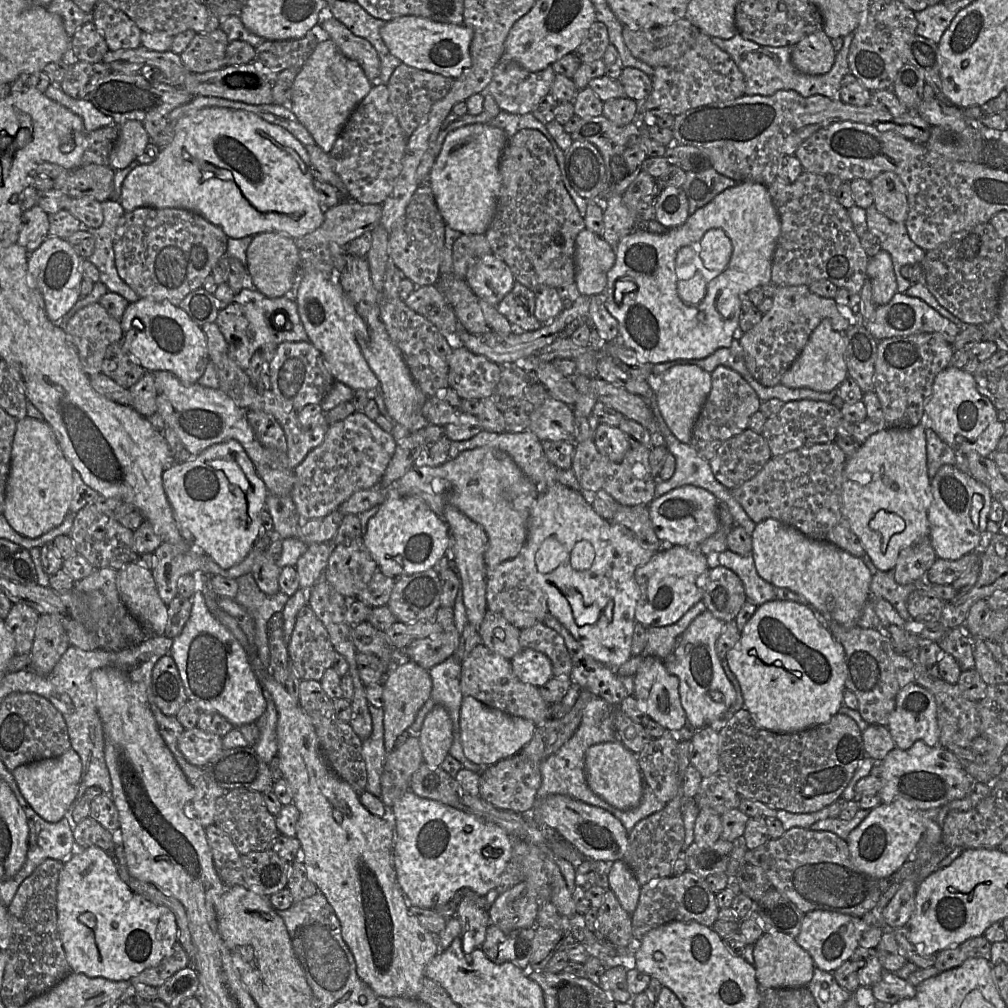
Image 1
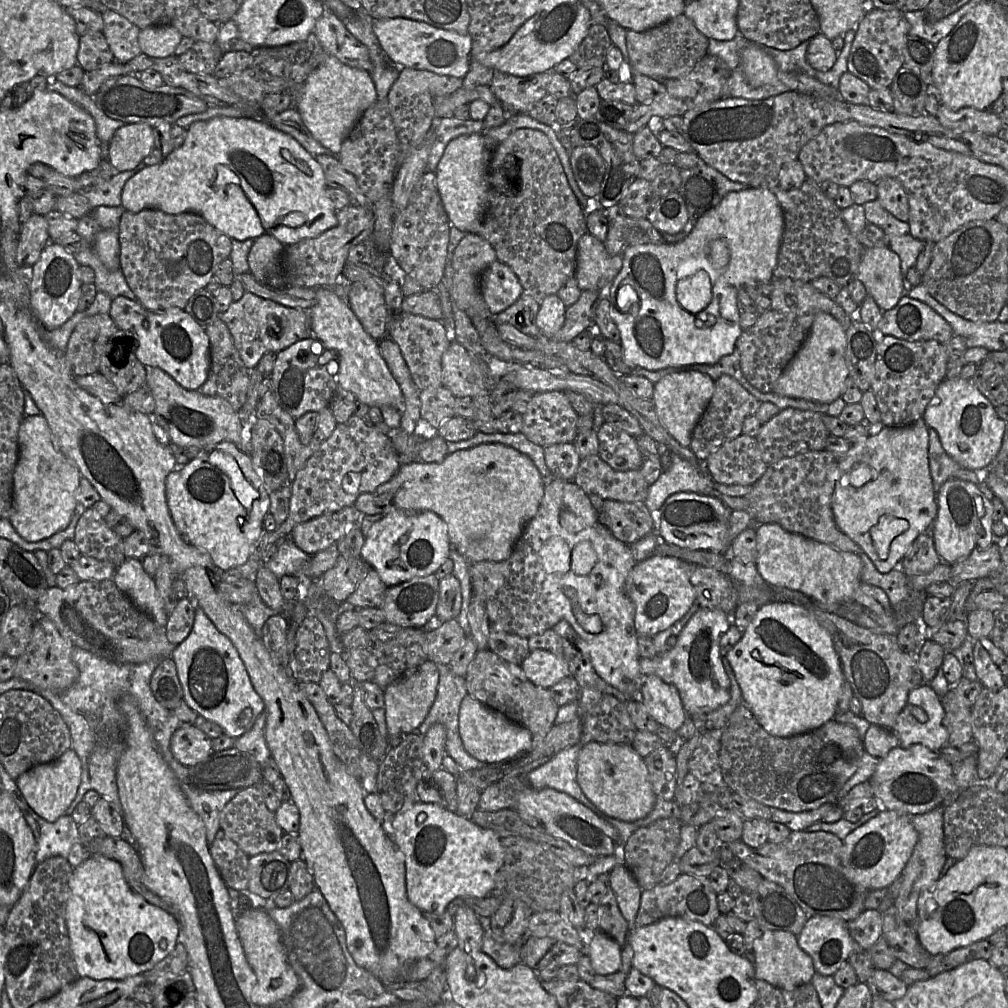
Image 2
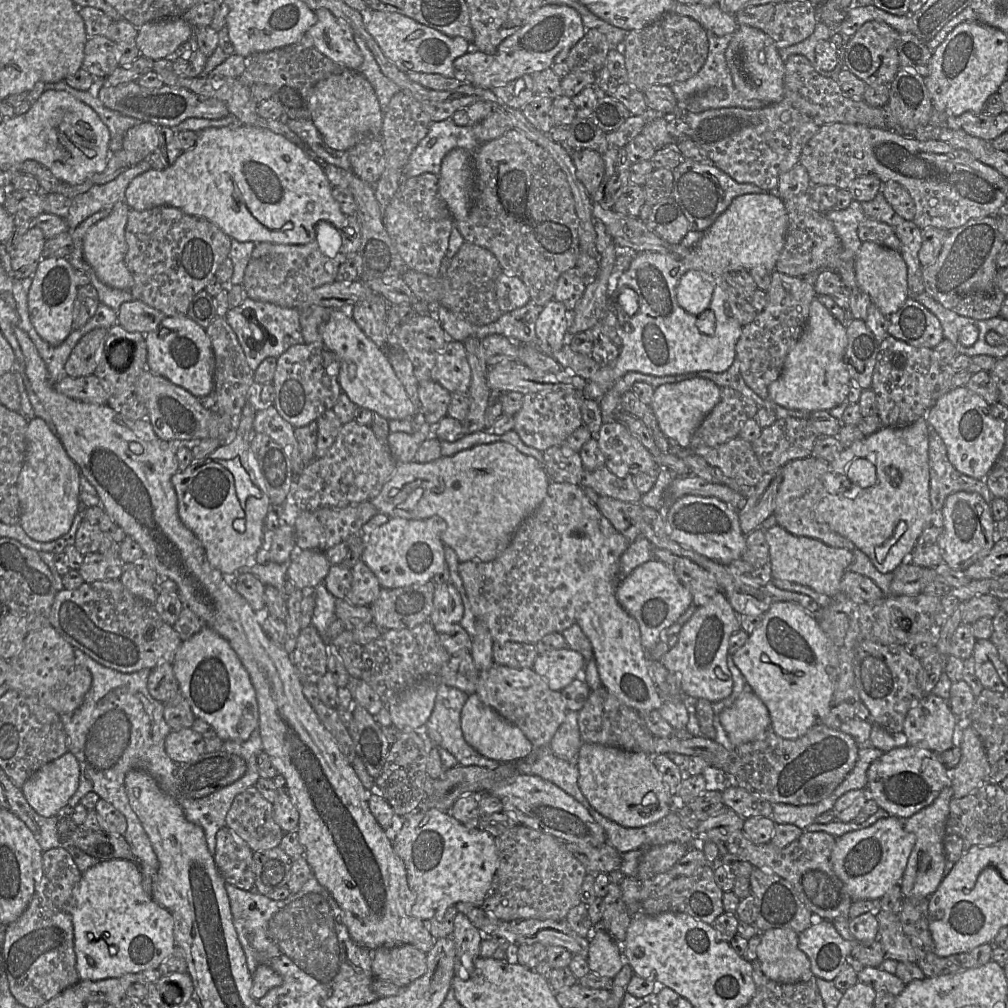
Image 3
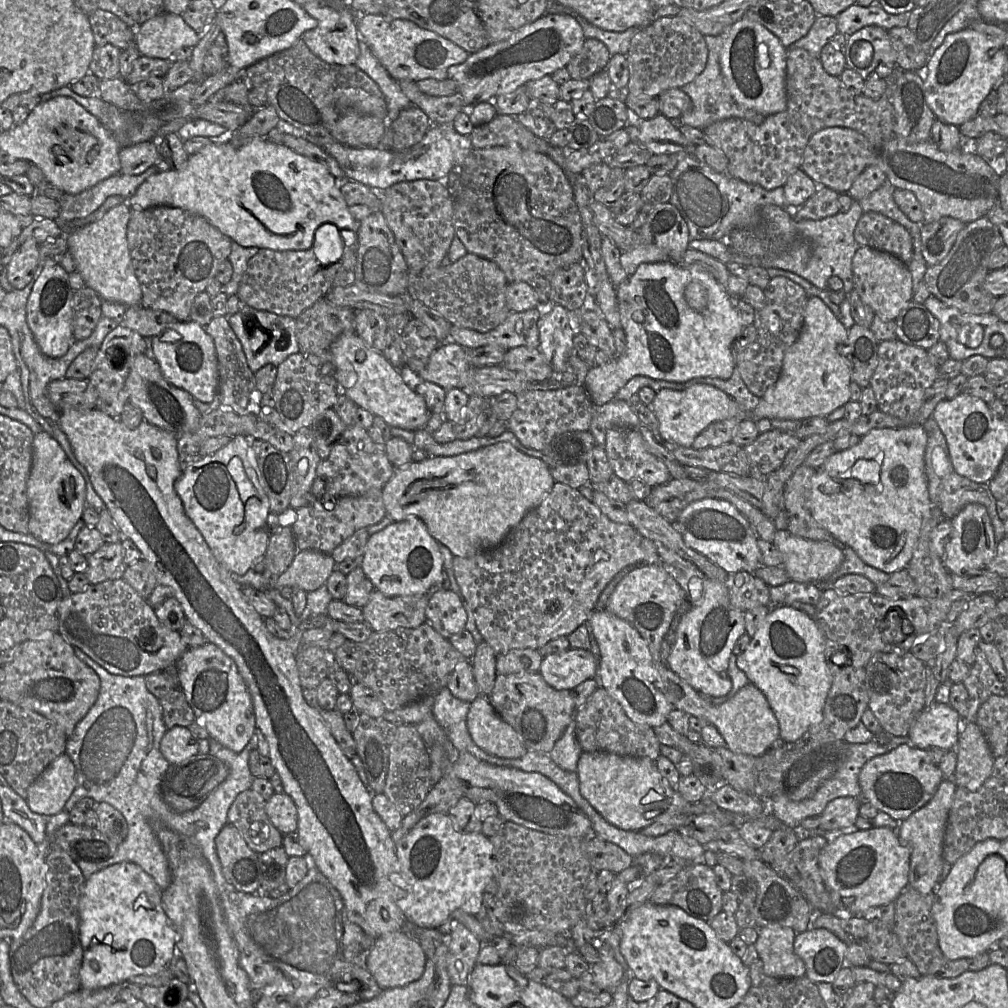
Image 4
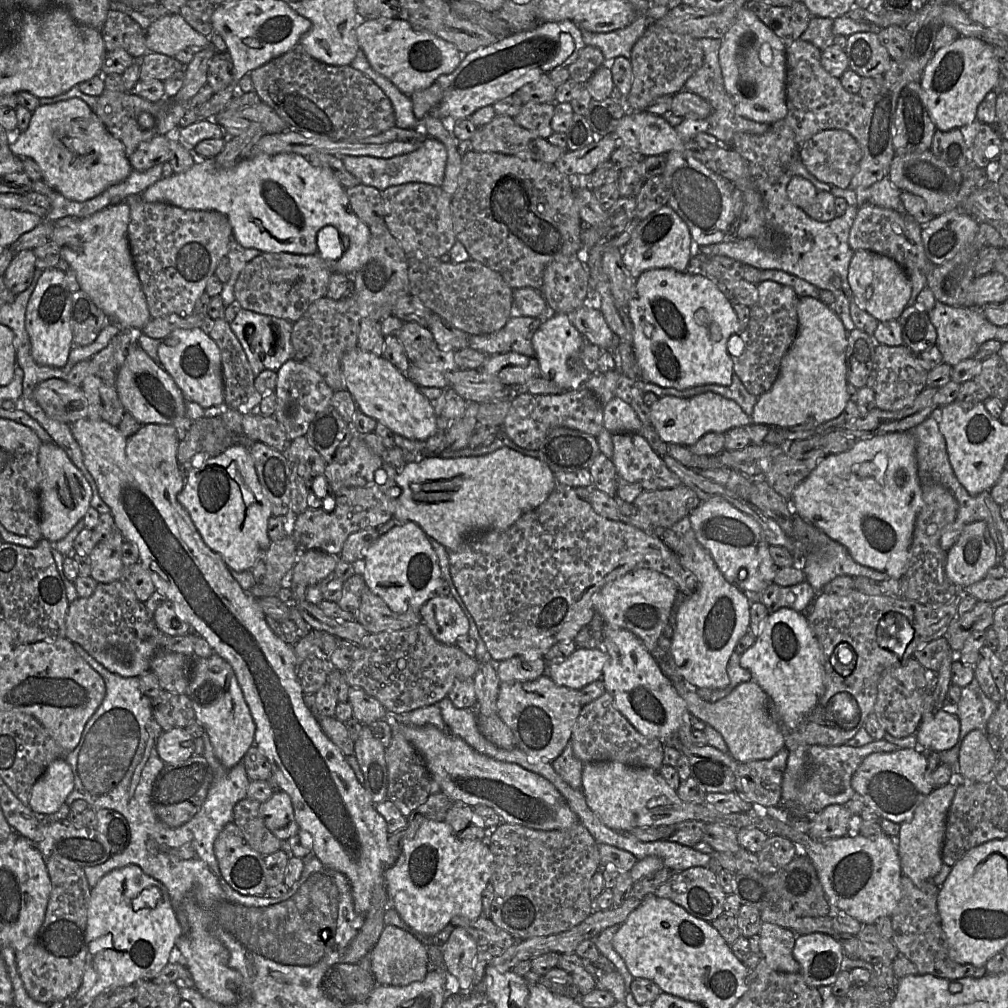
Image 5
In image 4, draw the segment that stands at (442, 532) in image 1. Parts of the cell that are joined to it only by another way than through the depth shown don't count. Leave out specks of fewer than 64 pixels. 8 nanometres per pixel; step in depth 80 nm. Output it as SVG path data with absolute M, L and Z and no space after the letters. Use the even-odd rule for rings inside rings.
M418 517L393 521L370 535L361 557L361 567L375 590L387 597L431 595L431 587L440 579L444 570L438 542Z

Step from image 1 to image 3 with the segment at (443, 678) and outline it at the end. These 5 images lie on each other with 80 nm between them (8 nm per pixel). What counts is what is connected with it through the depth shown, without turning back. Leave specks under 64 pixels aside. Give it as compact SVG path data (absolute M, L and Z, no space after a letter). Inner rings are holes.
M440 683L437 688L433 711L422 728L423 739L428 742L428 745L445 748L457 759L461 766L481 766L489 769L495 769L504 762L499 762L482 756L464 739L461 729L460 716L461 710L468 696L468 694L457 688L448 686L445 683Z

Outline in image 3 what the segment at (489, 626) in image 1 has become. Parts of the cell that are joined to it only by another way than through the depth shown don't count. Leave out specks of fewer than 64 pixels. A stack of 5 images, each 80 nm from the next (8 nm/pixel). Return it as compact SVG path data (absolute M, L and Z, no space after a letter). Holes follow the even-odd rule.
M493 642L493 661L510 668L532 668L538 655L535 645L521 642Z

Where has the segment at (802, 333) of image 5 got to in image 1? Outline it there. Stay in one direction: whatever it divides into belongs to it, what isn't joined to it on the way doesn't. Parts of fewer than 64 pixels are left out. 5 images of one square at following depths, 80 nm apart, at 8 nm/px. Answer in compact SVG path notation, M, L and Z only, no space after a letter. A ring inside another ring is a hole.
M823 319L811 333L802 352L783 374L780 383L788 388L809 388L819 392L830 392L838 388L848 376L844 352L847 348L845 333L835 331L829 319Z

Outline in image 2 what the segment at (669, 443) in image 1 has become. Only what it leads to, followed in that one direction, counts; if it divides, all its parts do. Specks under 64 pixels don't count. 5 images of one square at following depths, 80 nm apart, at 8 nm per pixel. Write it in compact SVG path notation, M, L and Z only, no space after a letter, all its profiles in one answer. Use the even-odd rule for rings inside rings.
M671 451L671 465L649 486L644 503L650 512L657 512L665 500L678 492L714 494L715 481L711 476Z

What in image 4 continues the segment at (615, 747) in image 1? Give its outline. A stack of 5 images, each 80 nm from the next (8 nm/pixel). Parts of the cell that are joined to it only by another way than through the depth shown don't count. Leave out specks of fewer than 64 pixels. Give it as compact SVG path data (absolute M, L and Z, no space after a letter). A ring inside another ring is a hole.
M583 751L578 760L577 775L581 795L607 822L627 831L641 831L663 818L680 814L692 816L713 814L723 825L736 827L740 827L747 820L771 831L788 827L771 813L747 817L720 809L707 796L697 803L688 802L669 786L655 762L647 757Z

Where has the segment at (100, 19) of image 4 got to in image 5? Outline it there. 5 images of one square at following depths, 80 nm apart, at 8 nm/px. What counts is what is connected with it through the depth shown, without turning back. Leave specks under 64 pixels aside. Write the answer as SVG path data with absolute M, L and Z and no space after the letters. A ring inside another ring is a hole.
M110 10L100 33L107 51L122 48L135 59L148 52L145 30L123 12Z

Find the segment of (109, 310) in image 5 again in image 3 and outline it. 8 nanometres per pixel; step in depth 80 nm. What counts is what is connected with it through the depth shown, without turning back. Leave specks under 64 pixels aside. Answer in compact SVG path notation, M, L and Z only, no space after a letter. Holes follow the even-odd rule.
M124 201L117 203L106 218L87 230L83 240L84 259L93 269L97 278L111 288L128 291L134 284L133 277L125 263L127 253L125 228L130 210Z

